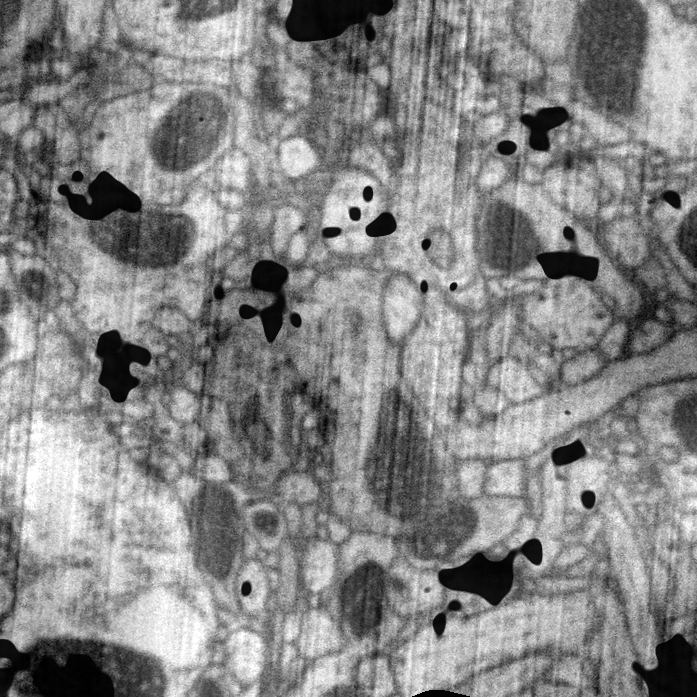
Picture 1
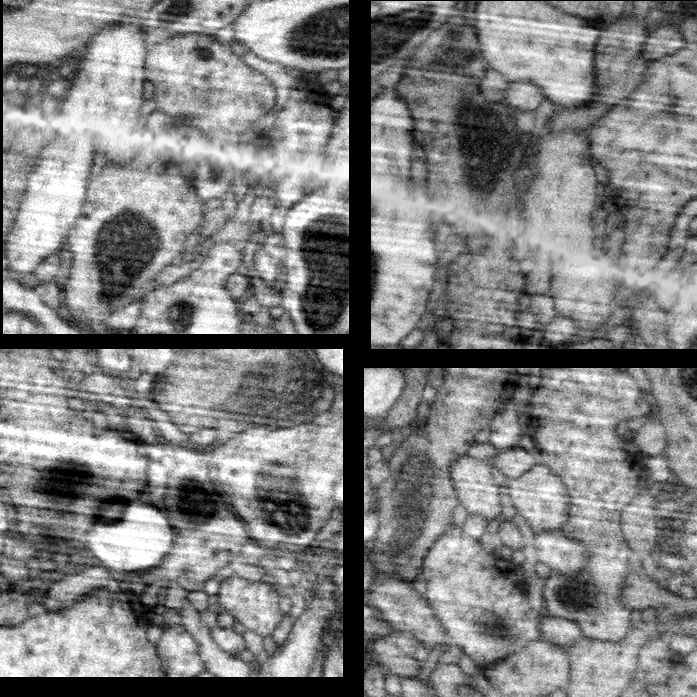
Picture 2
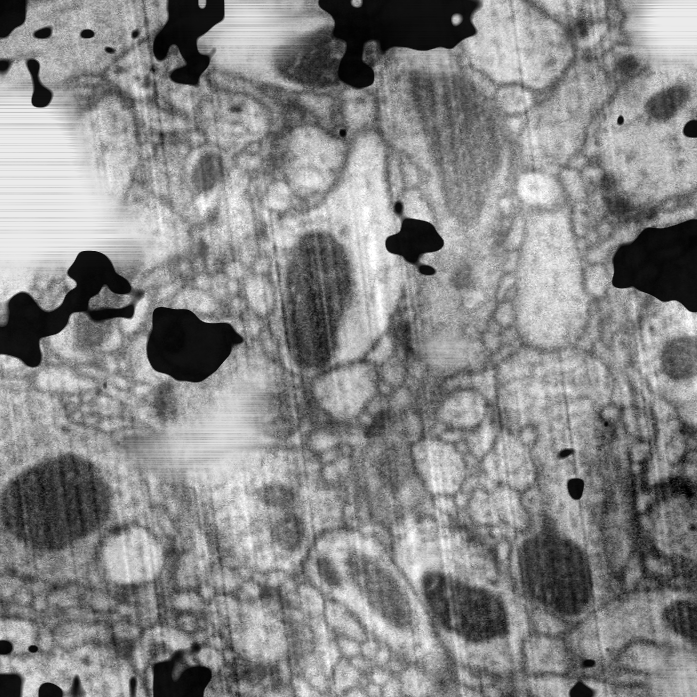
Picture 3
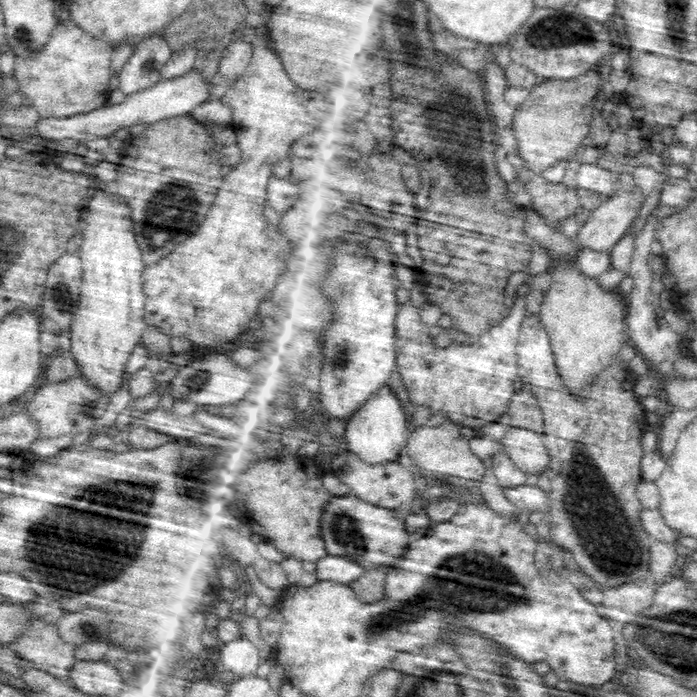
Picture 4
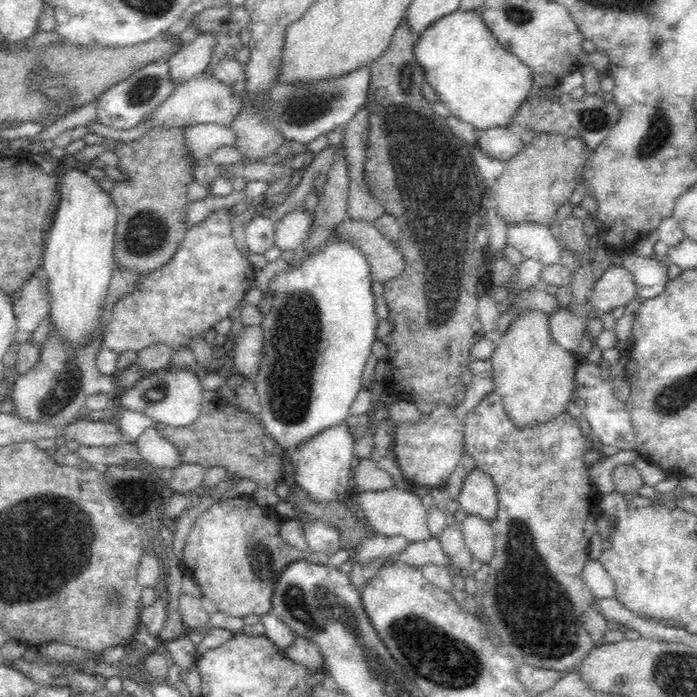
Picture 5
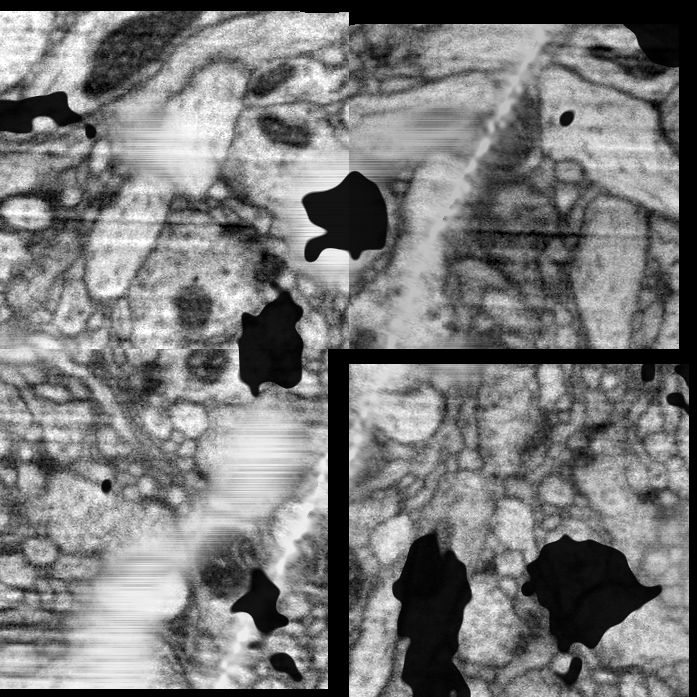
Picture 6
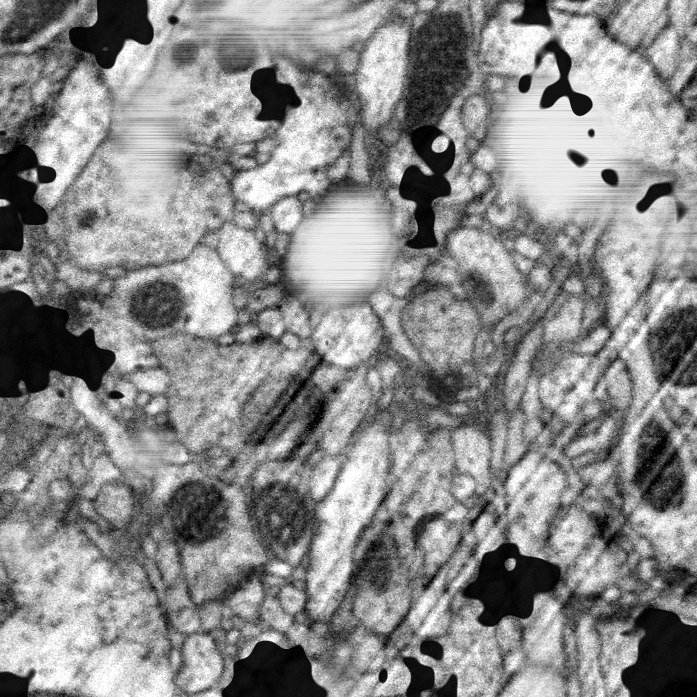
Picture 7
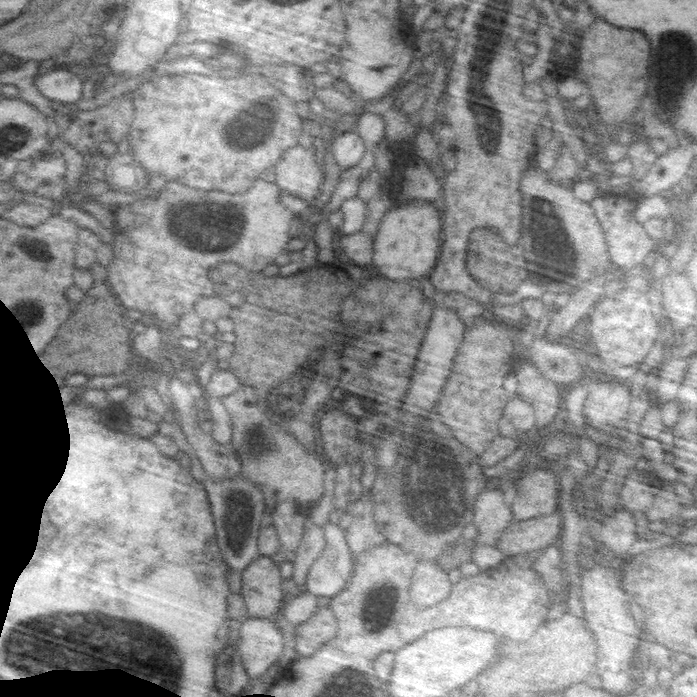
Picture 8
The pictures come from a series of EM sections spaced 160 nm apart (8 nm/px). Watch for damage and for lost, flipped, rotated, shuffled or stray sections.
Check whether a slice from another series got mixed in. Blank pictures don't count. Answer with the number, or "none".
none

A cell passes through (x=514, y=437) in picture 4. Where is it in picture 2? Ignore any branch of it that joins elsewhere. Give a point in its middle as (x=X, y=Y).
(x=560, y=555)

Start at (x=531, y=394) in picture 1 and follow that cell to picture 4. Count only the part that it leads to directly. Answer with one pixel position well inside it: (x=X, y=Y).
(x=438, y=451)

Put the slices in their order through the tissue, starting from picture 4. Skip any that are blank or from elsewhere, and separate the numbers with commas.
4, 5, 3, 2, 6, 7, 8, 1

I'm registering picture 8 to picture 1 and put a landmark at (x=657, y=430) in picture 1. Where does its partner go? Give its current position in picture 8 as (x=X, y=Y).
(x=688, y=460)

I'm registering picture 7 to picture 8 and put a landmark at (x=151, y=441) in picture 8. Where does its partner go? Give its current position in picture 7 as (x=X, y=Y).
(x=96, y=512)

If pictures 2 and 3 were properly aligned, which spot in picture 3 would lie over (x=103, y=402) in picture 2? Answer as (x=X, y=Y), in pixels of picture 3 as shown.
(x=100, y=420)

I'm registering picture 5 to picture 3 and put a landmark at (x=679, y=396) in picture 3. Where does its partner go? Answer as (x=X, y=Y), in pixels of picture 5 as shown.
(x=658, y=442)

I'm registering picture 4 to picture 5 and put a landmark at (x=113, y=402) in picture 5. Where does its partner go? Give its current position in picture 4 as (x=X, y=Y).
(x=155, y=382)

